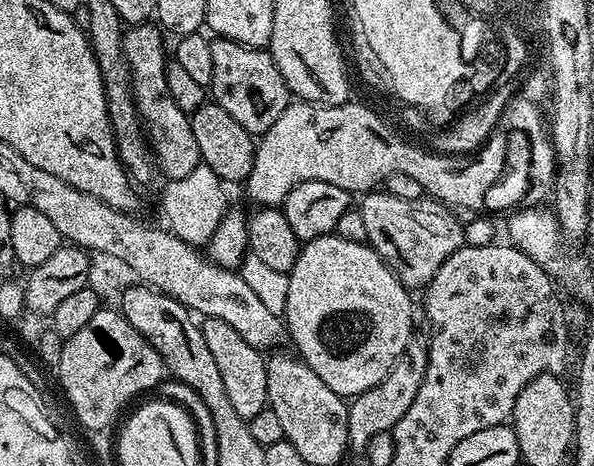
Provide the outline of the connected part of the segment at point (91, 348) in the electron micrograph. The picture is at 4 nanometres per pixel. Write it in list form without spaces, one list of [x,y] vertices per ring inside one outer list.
[[[102,309],[74,333],[74,337],[64,340],[62,349],[62,361],[58,368],[60,374],[60,387],[68,398],[70,406],[76,410],[76,415],[81,428],[89,427],[92,431],[100,431],[108,427],[116,419],[116,414],[131,401],[135,395],[148,391],[157,386],[165,378],[166,368],[163,357],[140,335],[138,329],[134,328],[121,315],[119,310]]]

